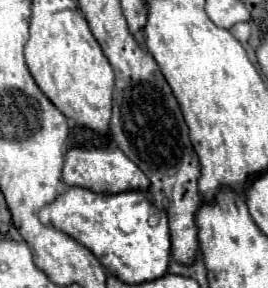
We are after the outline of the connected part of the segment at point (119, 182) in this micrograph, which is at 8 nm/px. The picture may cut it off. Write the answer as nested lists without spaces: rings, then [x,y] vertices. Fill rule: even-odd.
[[[71,149],[65,157],[63,165],[63,181],[67,185],[87,187],[89,191],[105,191],[105,193],[119,193],[119,191],[147,191],[149,179],[145,173],[123,155],[123,151],[115,149]]]

